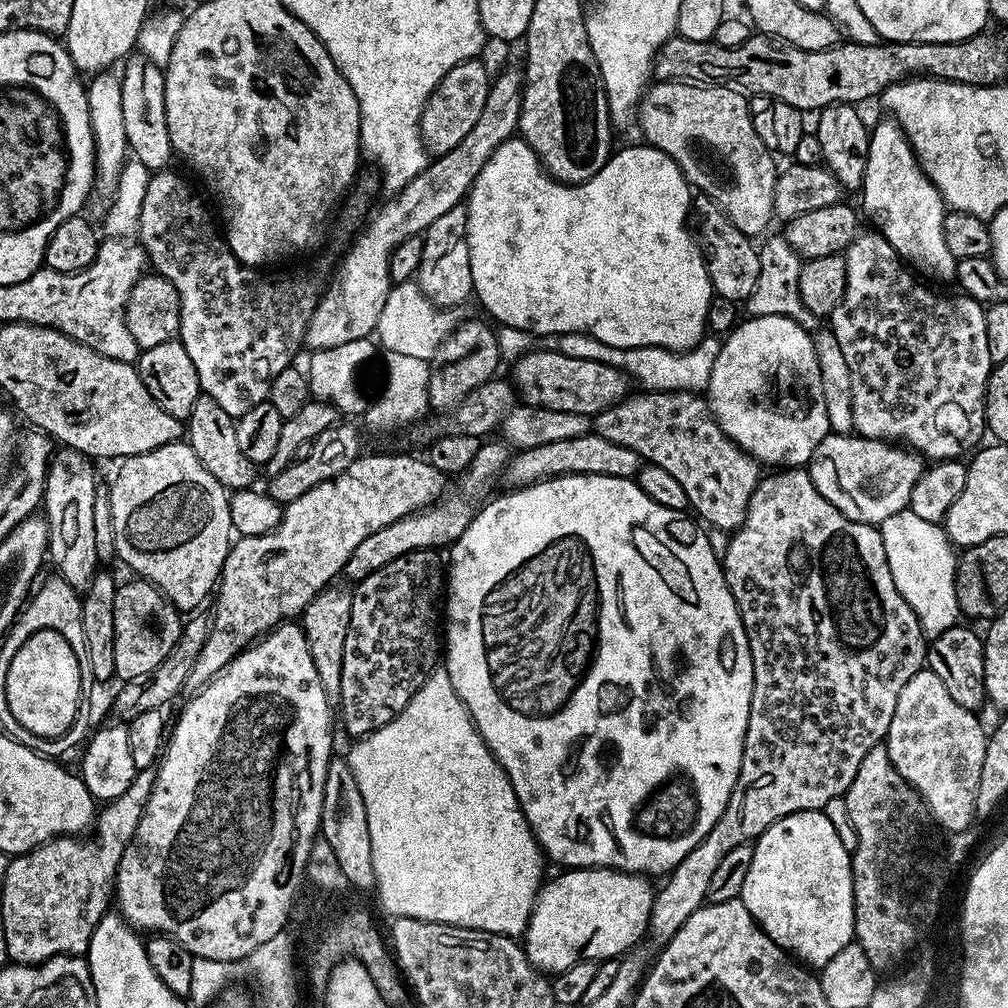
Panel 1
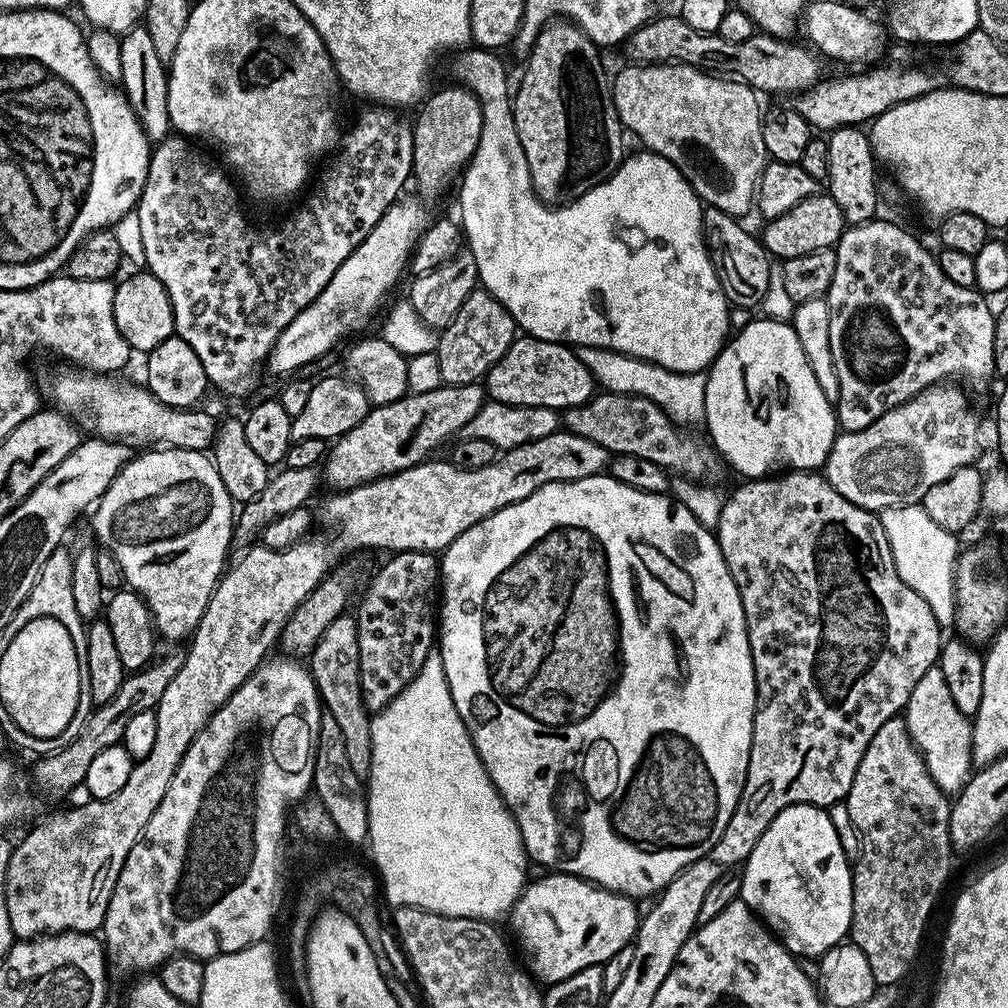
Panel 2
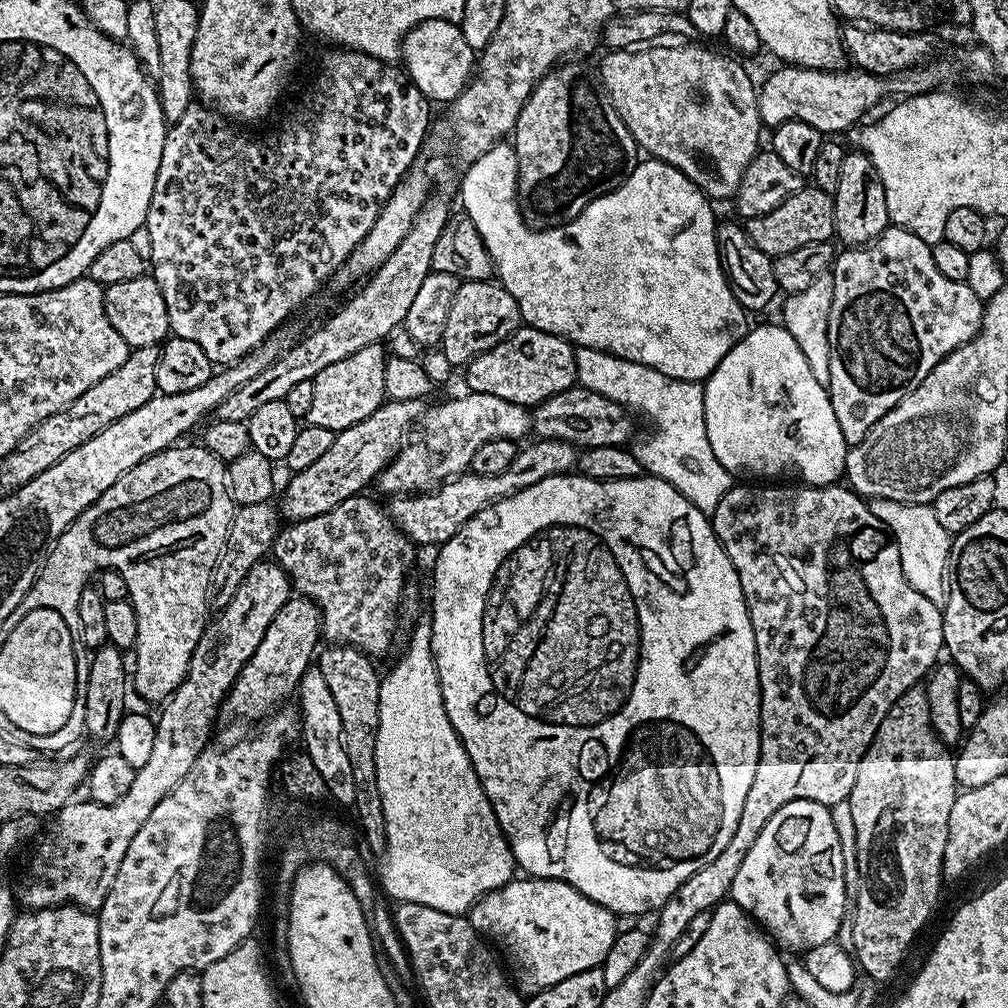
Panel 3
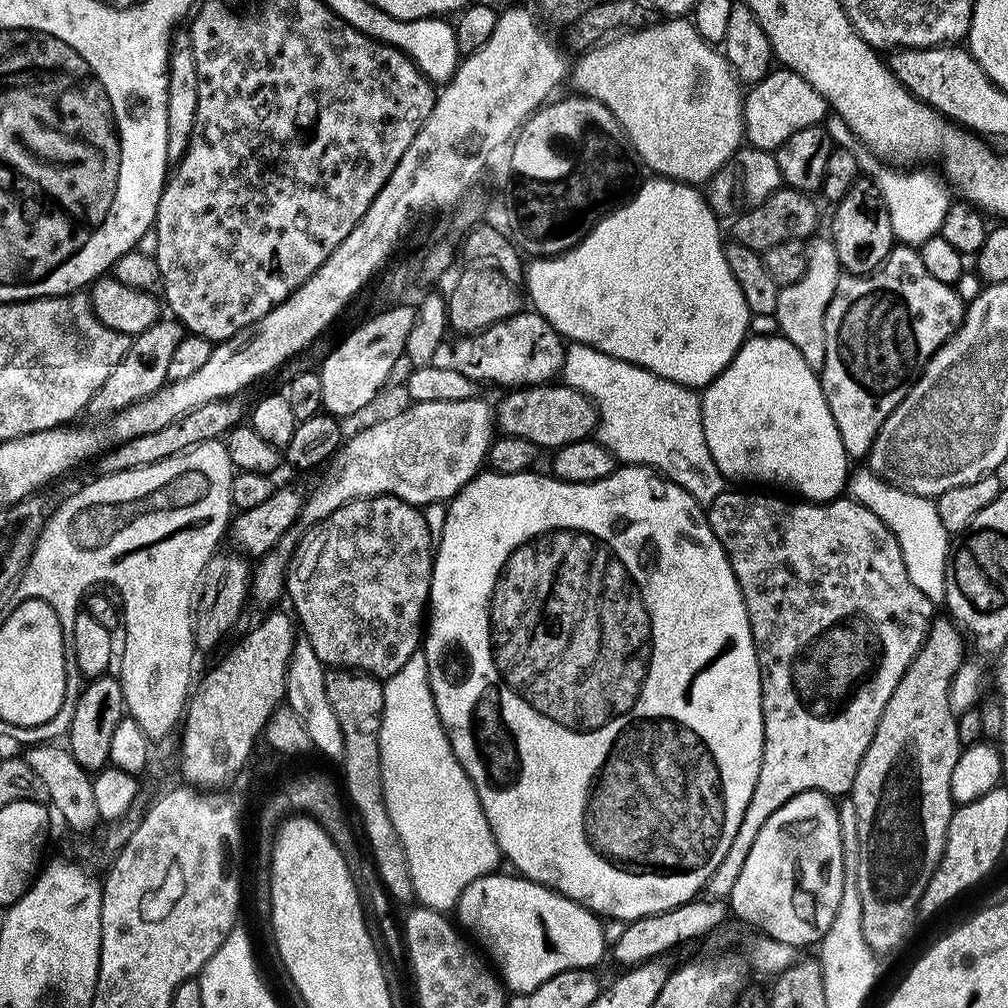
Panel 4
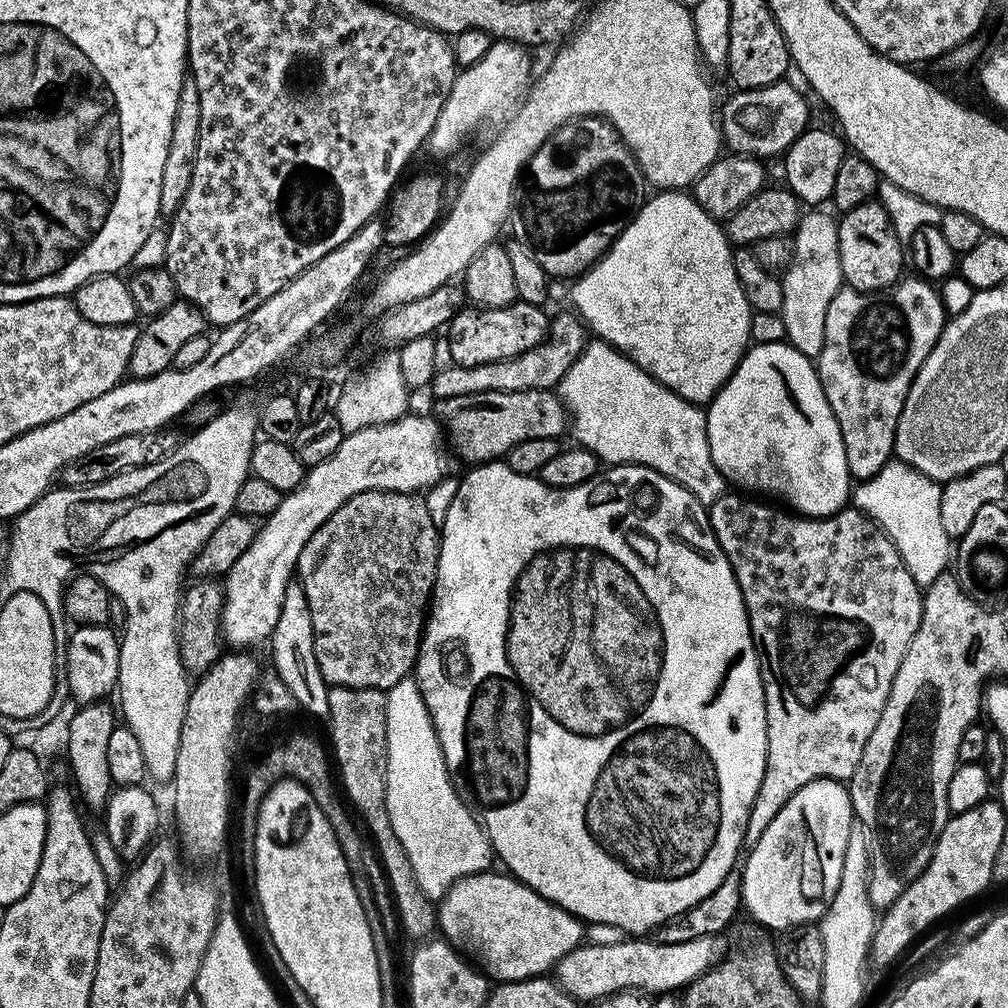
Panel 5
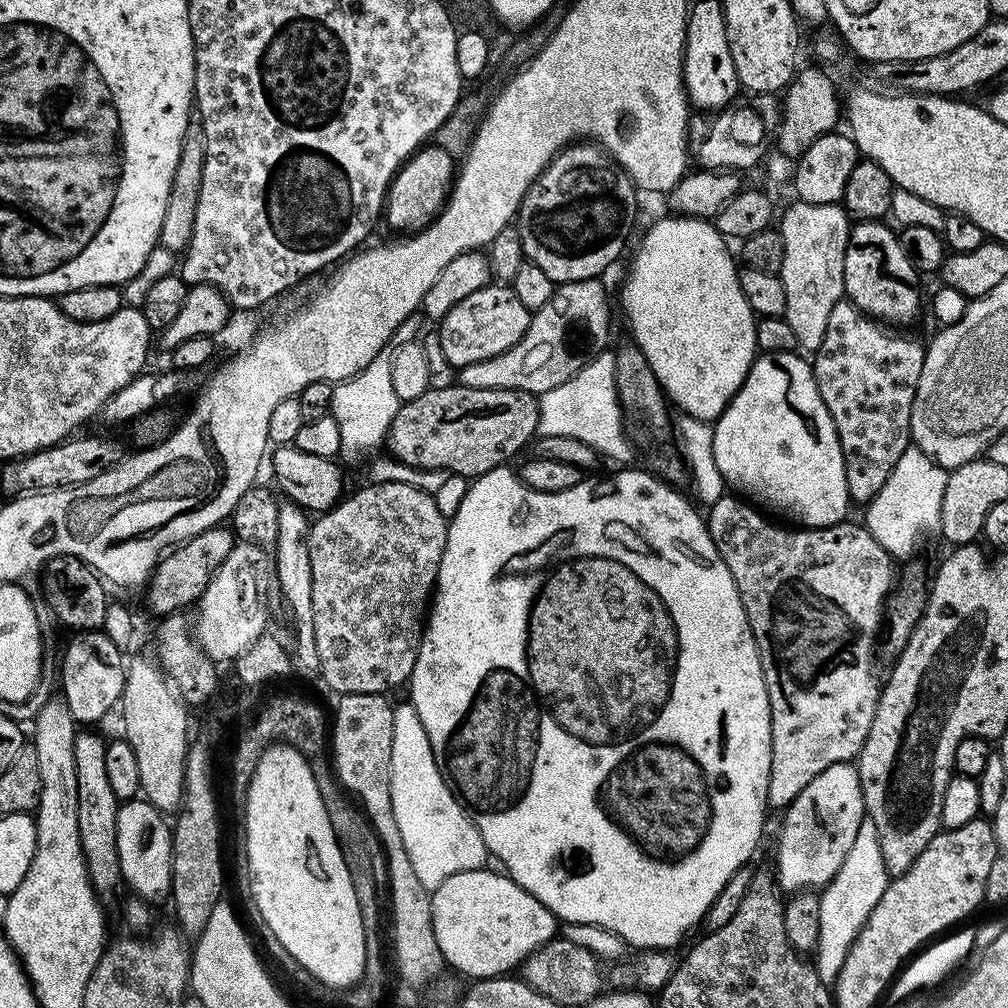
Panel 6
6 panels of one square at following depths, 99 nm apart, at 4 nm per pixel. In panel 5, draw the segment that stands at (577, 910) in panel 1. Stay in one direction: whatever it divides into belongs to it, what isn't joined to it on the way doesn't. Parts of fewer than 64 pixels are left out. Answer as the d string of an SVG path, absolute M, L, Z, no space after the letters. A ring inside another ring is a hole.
M492 871L476 872L472 876L462 878L444 895L438 904L439 931L449 944L459 949L465 957L475 961L493 981L530 980L534 976L551 973L556 963L566 954L570 954L570 950L580 947L585 939L586 932L581 921L559 908L557 904L542 898L511 875L499 876Z

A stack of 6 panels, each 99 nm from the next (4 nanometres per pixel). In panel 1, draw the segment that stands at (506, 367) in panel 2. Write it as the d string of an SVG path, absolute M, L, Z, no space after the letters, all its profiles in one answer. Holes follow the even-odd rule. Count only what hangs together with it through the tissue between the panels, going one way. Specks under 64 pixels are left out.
M525 351L511 365L510 380L519 399L530 407L545 407L548 410L566 411L595 418L602 410L624 400L631 393L632 379L620 368L602 362L590 362L586 358L570 358L562 354Z

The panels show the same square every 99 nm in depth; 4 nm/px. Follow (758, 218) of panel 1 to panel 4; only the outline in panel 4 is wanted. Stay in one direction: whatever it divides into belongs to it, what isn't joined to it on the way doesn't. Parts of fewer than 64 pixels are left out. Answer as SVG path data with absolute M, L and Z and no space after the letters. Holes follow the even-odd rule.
M668 18L663 22L665 24L653 22L647 28L625 31L589 48L577 59L580 60L577 64L575 61L571 65L570 84L572 80L576 87L573 89L579 95L593 96L615 114L637 157L643 163L645 160L657 177L700 186L711 180L742 147L745 139L742 84L723 51L702 39L691 19Z

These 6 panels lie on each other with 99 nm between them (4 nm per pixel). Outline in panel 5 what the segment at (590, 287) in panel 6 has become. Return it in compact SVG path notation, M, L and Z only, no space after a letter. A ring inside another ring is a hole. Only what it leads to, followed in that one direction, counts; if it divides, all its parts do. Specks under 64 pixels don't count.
M562 312L551 319L547 339L524 355L510 360L496 360L478 367L452 365L446 370L436 371L430 392L435 399L464 397L466 394L484 392L521 392L524 389L546 389L557 387L562 377L584 352L588 343L588 331L575 313Z

